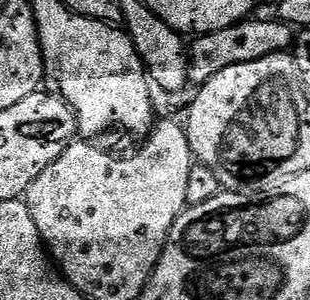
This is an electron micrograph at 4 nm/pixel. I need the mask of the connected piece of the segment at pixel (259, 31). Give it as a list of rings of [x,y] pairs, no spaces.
[[[246,19],[231,27],[223,27],[223,31],[200,34],[194,40],[197,42],[194,45],[192,42],[188,46],[189,79],[194,86],[205,85],[207,79],[211,79],[211,75],[219,75],[219,71],[224,71],[235,63],[255,63],[255,59],[263,59],[267,55],[286,52],[294,44],[294,30],[280,20],[253,20]]]

